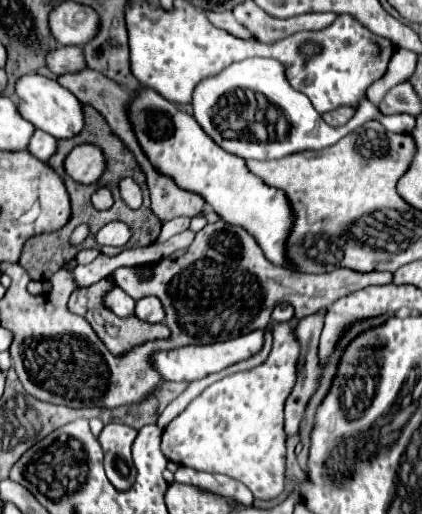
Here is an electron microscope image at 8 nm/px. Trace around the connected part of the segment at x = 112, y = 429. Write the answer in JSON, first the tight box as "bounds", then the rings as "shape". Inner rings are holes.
{"bounds":[99,423,137,491],"shape":[[[109,423],[99,433],[99,445],[103,449],[105,475],[119,491],[127,491],[135,483],[135,465],[131,461],[131,443],[137,437],[133,427],[121,423]]]}

